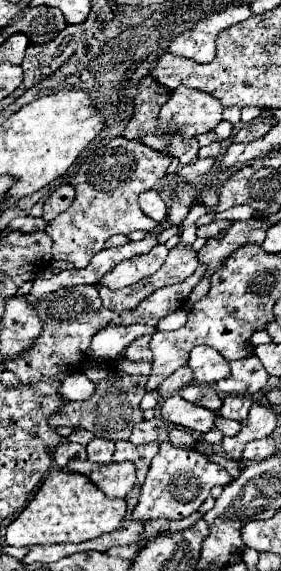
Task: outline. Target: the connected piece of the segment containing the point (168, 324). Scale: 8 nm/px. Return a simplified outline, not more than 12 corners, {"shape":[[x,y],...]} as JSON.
{"shape":[[185,307],[169,313],[159,321],[159,331],[173,331],[187,321]]}

